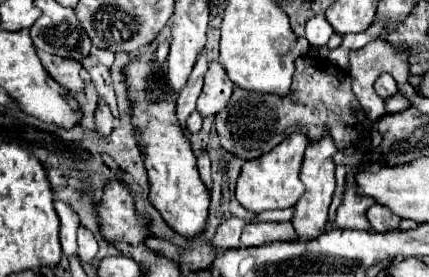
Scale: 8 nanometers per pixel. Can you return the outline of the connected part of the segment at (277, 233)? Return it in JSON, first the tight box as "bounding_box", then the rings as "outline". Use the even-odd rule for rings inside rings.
{"bounding_box":[241,222,297,246],"outline":[[[247,222],[241,232],[241,246],[259,246],[269,242],[285,242],[285,240],[297,240],[295,230],[289,222]]]}

